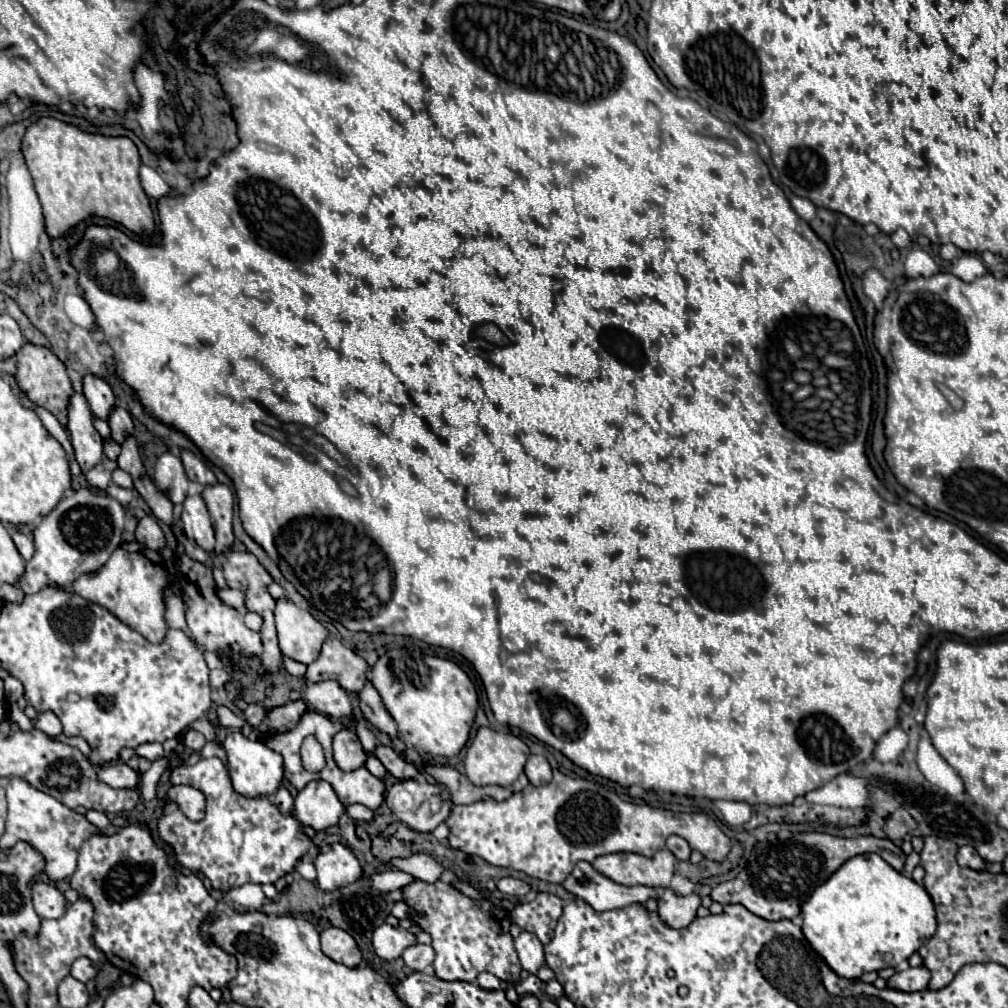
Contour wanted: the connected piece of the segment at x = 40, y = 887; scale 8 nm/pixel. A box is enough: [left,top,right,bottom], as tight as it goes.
[33,882,67,918]

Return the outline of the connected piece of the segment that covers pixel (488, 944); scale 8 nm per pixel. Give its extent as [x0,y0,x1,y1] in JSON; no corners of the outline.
[403,880,521,982]

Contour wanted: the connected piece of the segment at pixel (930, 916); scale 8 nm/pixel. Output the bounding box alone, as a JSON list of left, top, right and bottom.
[803,854,937,978]

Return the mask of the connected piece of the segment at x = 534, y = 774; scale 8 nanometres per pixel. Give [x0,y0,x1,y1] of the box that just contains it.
[525,754,551,786]

